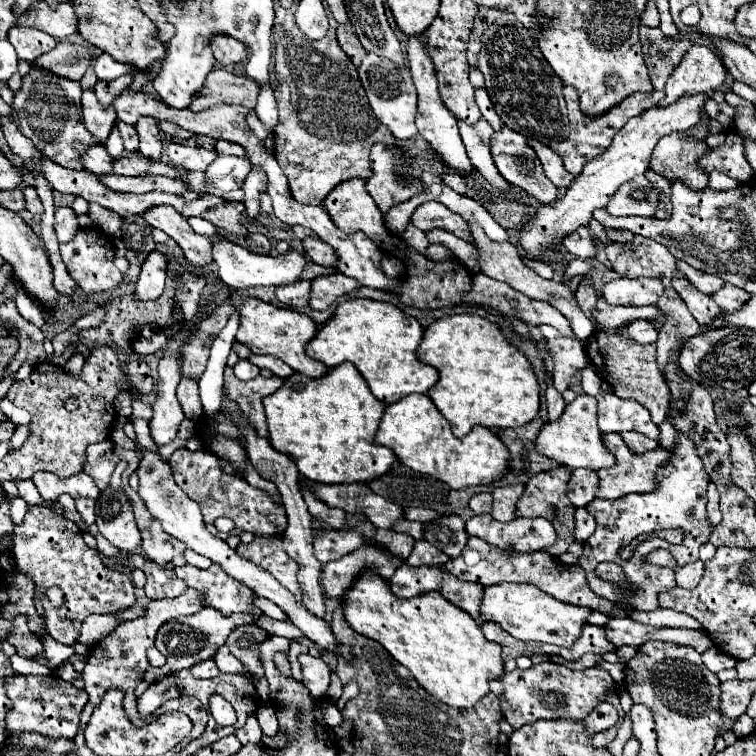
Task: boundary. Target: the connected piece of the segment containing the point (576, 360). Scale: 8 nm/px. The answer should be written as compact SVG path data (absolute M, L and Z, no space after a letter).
M543 324L541 334L547 340L549 354L553 358L553 380L555 388L559 392L565 392L569 388L569 380L575 376L575 372L581 372L587 368L587 354L583 344L577 338L567 338L553 326Z

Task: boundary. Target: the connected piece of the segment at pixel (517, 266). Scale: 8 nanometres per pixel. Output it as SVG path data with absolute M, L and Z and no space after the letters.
M469 224L469 232L471 232L471 240L473 240L473 246L477 248L479 252L479 268L481 268L481 274L487 274L489 278L495 278L499 282L505 282L509 284L511 288L523 292L525 296L533 298L533 300L547 300L551 296L559 296L559 298L573 298L573 292L561 284L561 282L553 282L553 280L545 280L541 278L539 274L535 274L531 268L527 268L521 260L521 254L519 254L519 248L513 246L511 242L493 242L487 238L487 234L479 228L479 226L471 226Z

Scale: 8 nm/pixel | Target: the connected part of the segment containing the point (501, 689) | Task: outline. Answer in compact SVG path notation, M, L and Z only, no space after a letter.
M543 662L543 664L531 666L529 670L519 670L517 668L509 674L503 674L501 680L493 680L489 684L491 684L491 692L499 698L503 718L515 730L521 728L523 724L531 724L531 722L541 720L541 718L545 718L545 720L555 720L555 718L583 720L583 718L589 716L589 712L597 704L609 702L617 708L619 720L613 728L593 736L595 746L607 746L617 736L619 724L623 722L623 716L625 716L625 712L621 710L621 704L619 704L619 692L617 692L615 680L609 676L609 672L605 672L599 666L589 668L589 670L569 670L567 666L561 666L561 664Z

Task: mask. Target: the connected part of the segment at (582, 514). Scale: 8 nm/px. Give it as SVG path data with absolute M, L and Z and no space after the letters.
M585 508L575 510L575 540L585 542L595 532L595 520Z

